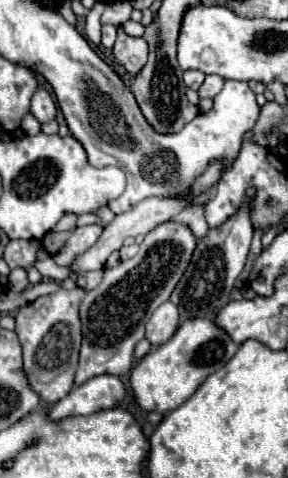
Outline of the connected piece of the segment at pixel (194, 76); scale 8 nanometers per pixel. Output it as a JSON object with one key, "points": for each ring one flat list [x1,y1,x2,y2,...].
{"points":[[197,70,185,71,183,74,183,82,186,87,193,89,193,91,199,91,201,84,205,79,205,73]]}

